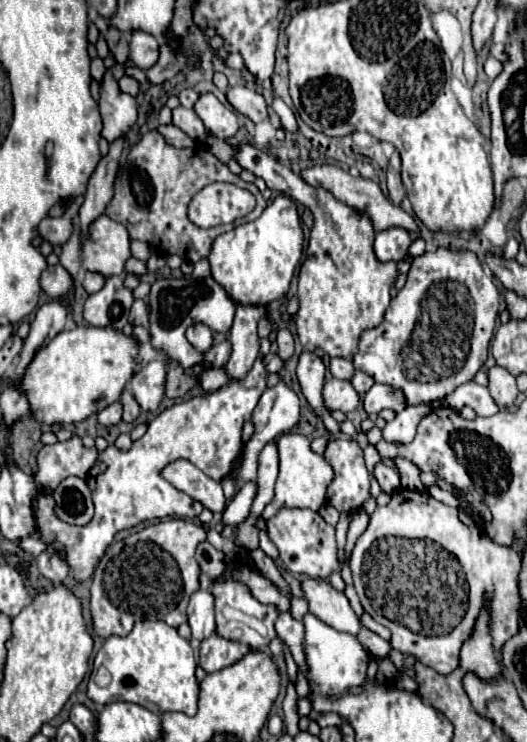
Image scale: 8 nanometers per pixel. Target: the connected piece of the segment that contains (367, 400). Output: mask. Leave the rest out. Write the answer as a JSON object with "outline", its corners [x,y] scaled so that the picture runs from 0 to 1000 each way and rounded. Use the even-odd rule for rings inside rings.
{"outline":[[[708,519],[689,535],[689,549],[696,557],[719,557],[723,551],[761,554],[769,551],[769,535],[738,519]]]}

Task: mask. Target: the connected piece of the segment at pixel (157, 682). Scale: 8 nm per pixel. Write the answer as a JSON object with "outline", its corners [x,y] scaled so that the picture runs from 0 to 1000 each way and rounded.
{"outline":[[[264,837],[237,858],[207,858],[176,891],[165,937],[184,950],[211,945],[260,947],[298,964],[317,958],[343,958],[351,964],[374,961],[378,920],[370,915],[370,883],[361,865],[336,848],[309,837]]]}

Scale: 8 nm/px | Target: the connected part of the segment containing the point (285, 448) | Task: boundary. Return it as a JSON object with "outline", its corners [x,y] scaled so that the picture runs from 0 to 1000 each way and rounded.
{"outline":[[[560,584],[533,586],[526,594],[526,605],[529,605],[529,643],[522,651],[522,670],[503,683],[499,699],[518,697],[526,691],[526,686],[533,686],[533,681],[583,683],[583,686],[605,689],[605,683],[617,678],[617,659],[620,659],[624,648],[632,646],[628,627],[609,613],[590,608],[586,592],[575,586],[560,586]]]}

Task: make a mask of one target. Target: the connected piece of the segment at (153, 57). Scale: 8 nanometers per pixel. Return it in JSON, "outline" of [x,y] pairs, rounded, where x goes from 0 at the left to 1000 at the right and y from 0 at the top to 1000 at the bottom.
{"outline":[[[252,42],[249,47],[249,58],[245,58],[245,74],[252,80],[252,85],[264,93],[283,93],[298,85],[302,77],[302,55],[275,44],[275,42]]]}

